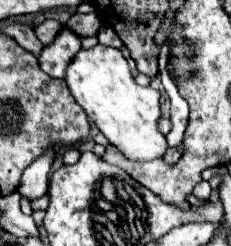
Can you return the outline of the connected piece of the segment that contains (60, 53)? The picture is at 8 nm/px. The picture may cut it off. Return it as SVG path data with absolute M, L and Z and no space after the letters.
M62 28L62 34L54 38L52 44L44 46L38 54L40 68L52 76L52 78L64 78L66 64L72 60L72 56L80 50L80 36L74 34L70 28Z

